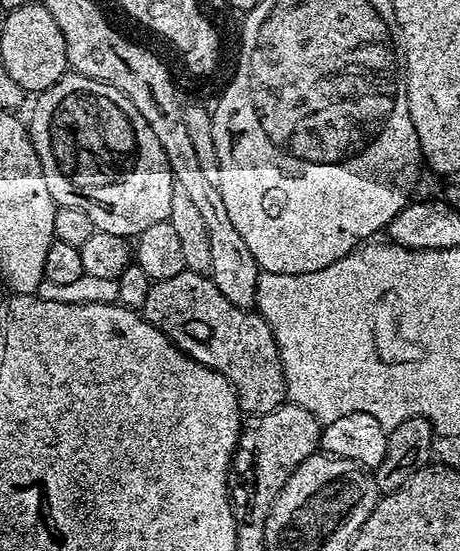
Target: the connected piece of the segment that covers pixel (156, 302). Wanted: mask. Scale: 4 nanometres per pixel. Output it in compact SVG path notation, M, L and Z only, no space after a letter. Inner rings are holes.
M185 270L177 273L177 277L152 282L148 296L141 302L141 314L190 359L196 359L201 365L224 375L235 387L240 408L248 416L264 415L283 406L287 399L287 382L283 376L279 346L269 325L262 315L225 301L221 289L217 289L215 282L206 274Z

